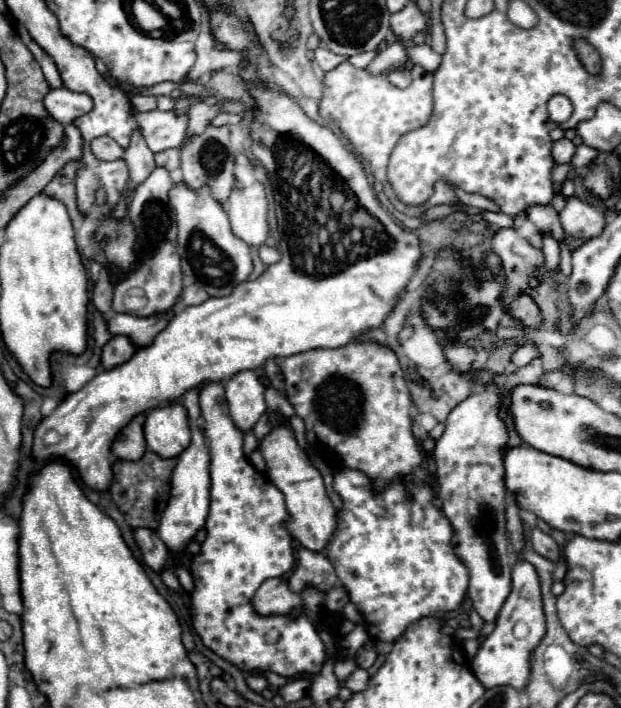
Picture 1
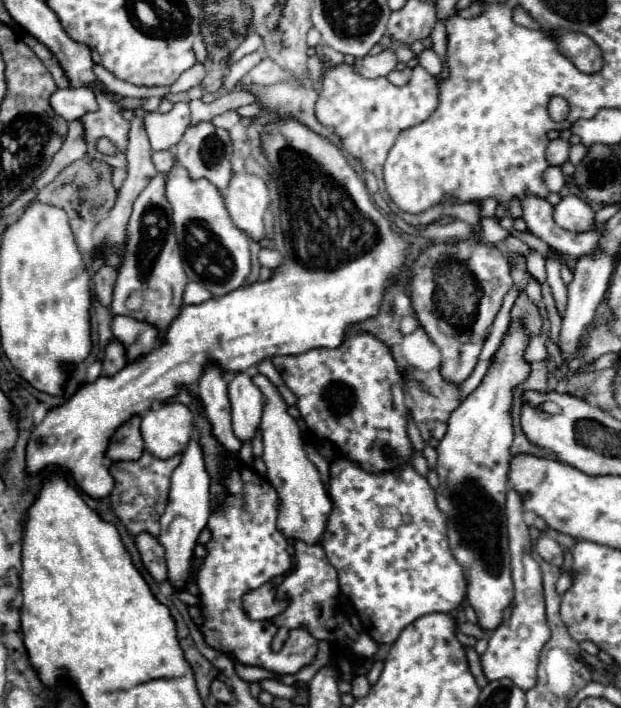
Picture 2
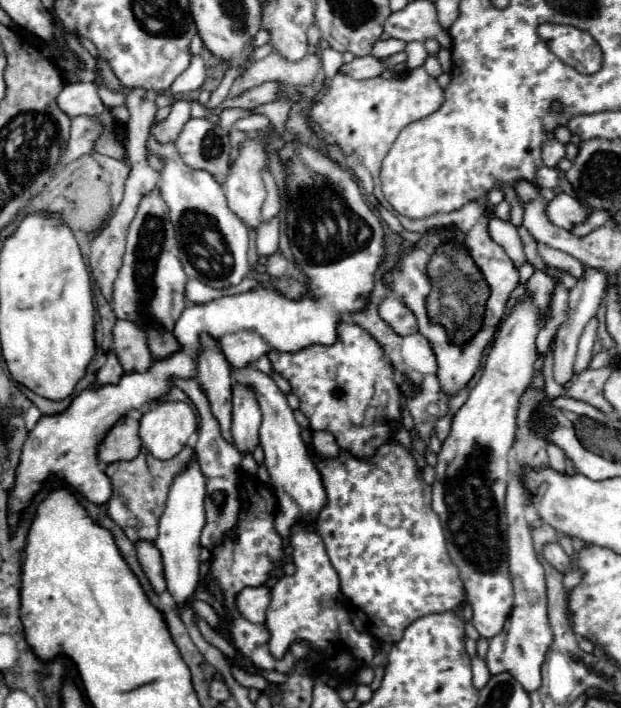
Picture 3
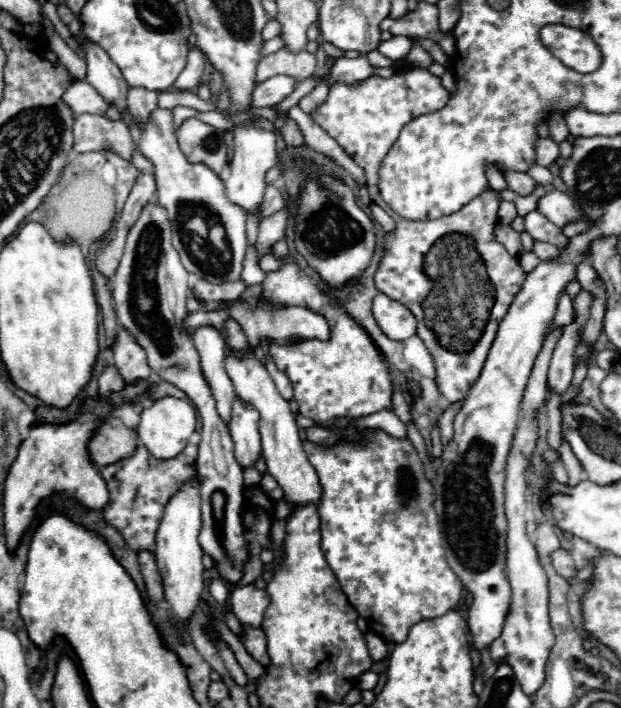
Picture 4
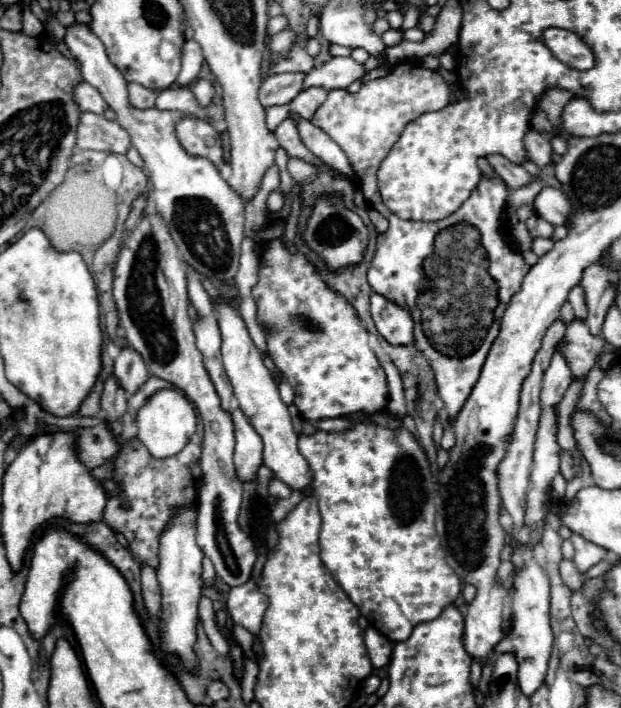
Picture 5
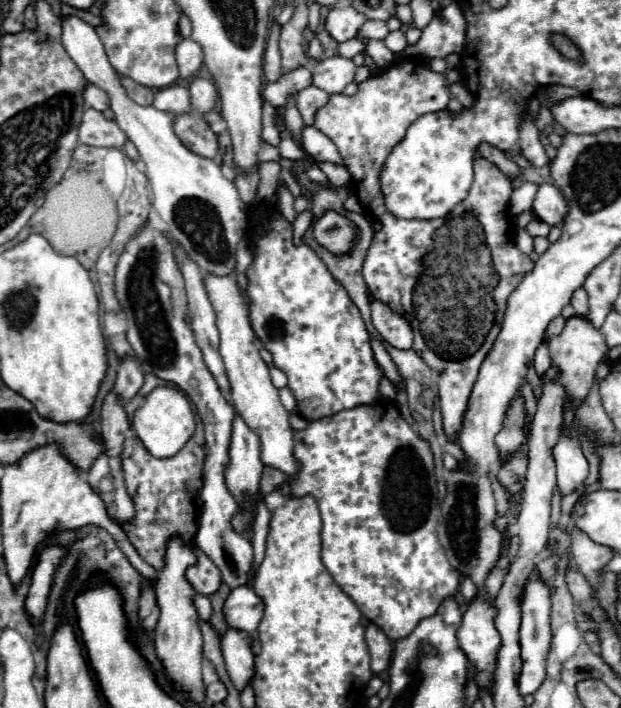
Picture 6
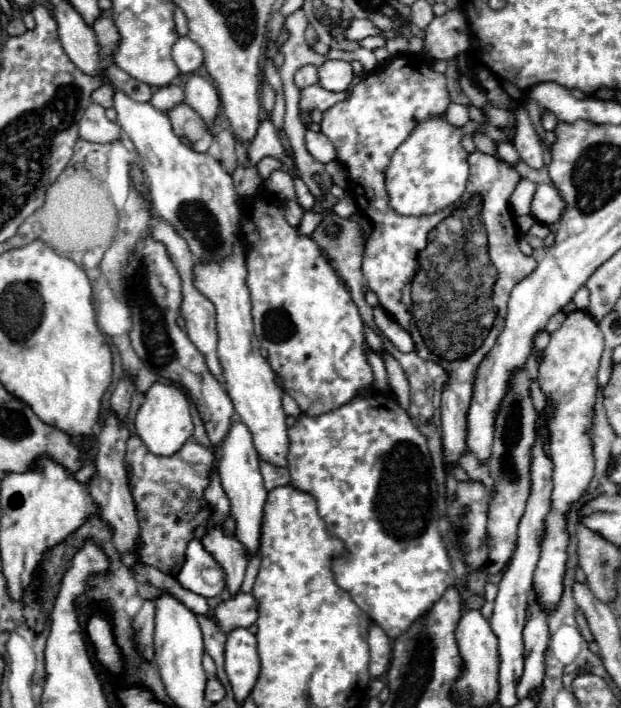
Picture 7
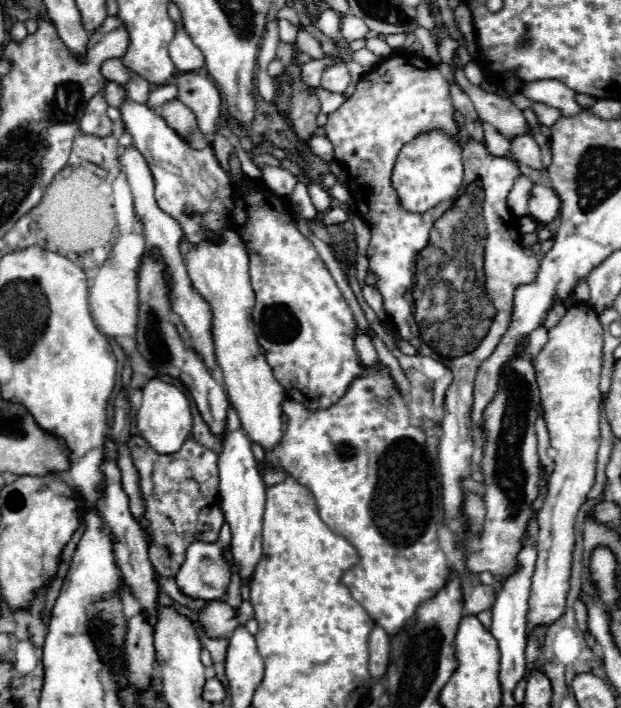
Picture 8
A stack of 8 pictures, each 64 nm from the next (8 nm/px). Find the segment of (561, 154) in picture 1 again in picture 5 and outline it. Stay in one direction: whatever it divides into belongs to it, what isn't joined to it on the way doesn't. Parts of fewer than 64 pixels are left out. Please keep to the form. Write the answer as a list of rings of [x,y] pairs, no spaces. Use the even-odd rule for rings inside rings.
[[[530,130],[524,138],[524,144],[526,144],[526,150],[528,150],[528,156],[534,164],[538,164],[540,168],[550,164],[552,162],[552,144],[550,144],[550,138],[536,132],[536,130]]]

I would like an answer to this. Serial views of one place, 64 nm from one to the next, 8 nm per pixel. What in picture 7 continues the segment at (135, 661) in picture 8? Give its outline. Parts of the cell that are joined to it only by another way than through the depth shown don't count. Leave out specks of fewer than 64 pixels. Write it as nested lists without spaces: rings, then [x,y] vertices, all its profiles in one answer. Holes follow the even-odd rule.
[[[144,600],[140,612],[132,618],[134,626],[134,636],[140,646],[140,652],[146,660],[154,658],[154,648],[152,648],[152,626],[154,626],[154,616],[156,616],[156,606],[154,600]]]

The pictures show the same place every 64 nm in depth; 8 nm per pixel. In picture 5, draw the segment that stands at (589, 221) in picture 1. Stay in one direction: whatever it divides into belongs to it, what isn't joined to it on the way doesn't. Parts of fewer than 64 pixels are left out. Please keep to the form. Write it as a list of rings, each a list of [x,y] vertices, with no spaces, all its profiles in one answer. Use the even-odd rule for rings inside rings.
[[[544,188],[536,200],[534,200],[536,214],[540,214],[544,220],[548,220],[554,226],[566,224],[568,218],[572,218],[572,206],[562,190],[556,188]]]

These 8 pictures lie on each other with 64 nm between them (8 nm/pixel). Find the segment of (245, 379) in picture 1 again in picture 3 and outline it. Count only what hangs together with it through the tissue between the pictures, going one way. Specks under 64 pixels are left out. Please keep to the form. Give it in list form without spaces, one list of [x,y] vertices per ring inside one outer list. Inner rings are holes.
[[[232,384],[232,438],[234,446],[240,452],[252,452],[258,444],[258,428],[260,428],[260,406],[256,394],[240,384]]]

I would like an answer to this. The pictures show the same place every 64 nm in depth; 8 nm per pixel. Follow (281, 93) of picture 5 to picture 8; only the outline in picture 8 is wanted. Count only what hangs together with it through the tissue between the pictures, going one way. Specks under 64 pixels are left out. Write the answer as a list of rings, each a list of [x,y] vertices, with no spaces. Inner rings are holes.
[[[320,58],[320,60],[310,60],[310,62],[306,62],[306,64],[300,68],[300,80],[302,80],[306,86],[318,86],[324,68],[326,68],[328,64],[332,64],[332,62],[334,62],[332,58]]]

